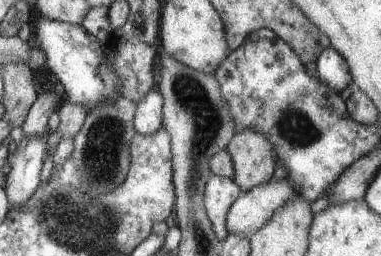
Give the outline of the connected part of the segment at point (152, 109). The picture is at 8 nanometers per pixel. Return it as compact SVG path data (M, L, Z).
M149 90L137 104L133 124L138 134L154 134L157 130L164 129L163 125L163 96L157 90Z

